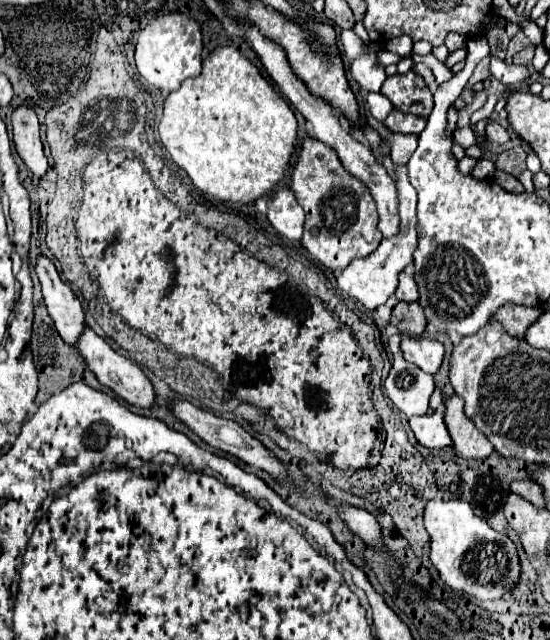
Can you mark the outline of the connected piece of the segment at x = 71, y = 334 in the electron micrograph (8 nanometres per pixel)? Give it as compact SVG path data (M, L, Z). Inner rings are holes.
M47 257L37 259L35 273L43 287L43 299L57 327L57 333L67 345L75 347L79 337L83 335L83 329L87 327L79 297L65 281L61 281L55 265Z

